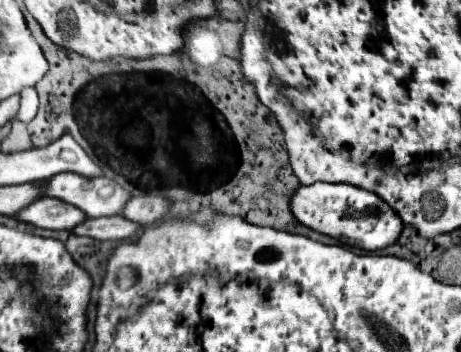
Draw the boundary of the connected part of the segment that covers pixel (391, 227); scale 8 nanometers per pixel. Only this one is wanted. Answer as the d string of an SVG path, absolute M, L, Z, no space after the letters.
M316 182L312 186L300 186L294 192L290 206L298 222L302 222L304 226L348 242L354 248L364 248L370 252L396 244L404 230L402 218L392 210L386 200L380 200L378 194L356 188L352 184Z

